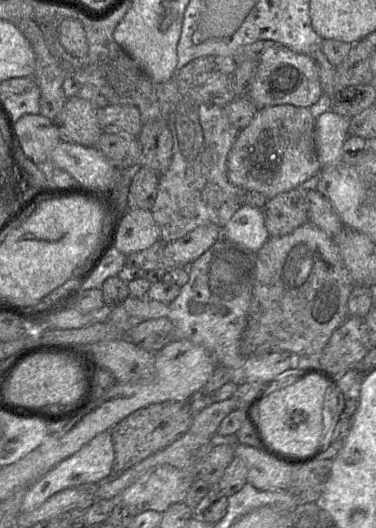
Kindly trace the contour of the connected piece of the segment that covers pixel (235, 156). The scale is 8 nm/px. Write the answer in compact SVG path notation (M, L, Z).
M284 104L258 109L228 153L229 181L245 191L258 191L267 199L299 188L322 168L316 152L315 123L309 108Z

